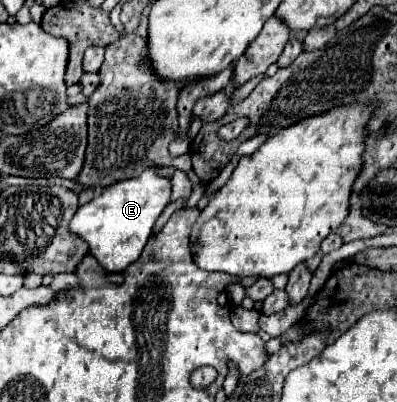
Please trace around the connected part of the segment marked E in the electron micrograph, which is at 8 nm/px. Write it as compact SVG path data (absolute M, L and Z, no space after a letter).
M151 165L139 177L117 181L105 187L95 199L79 207L71 219L71 231L89 243L91 255L109 273L119 273L139 259L153 225L171 201L171 179L159 175L159 165Z

